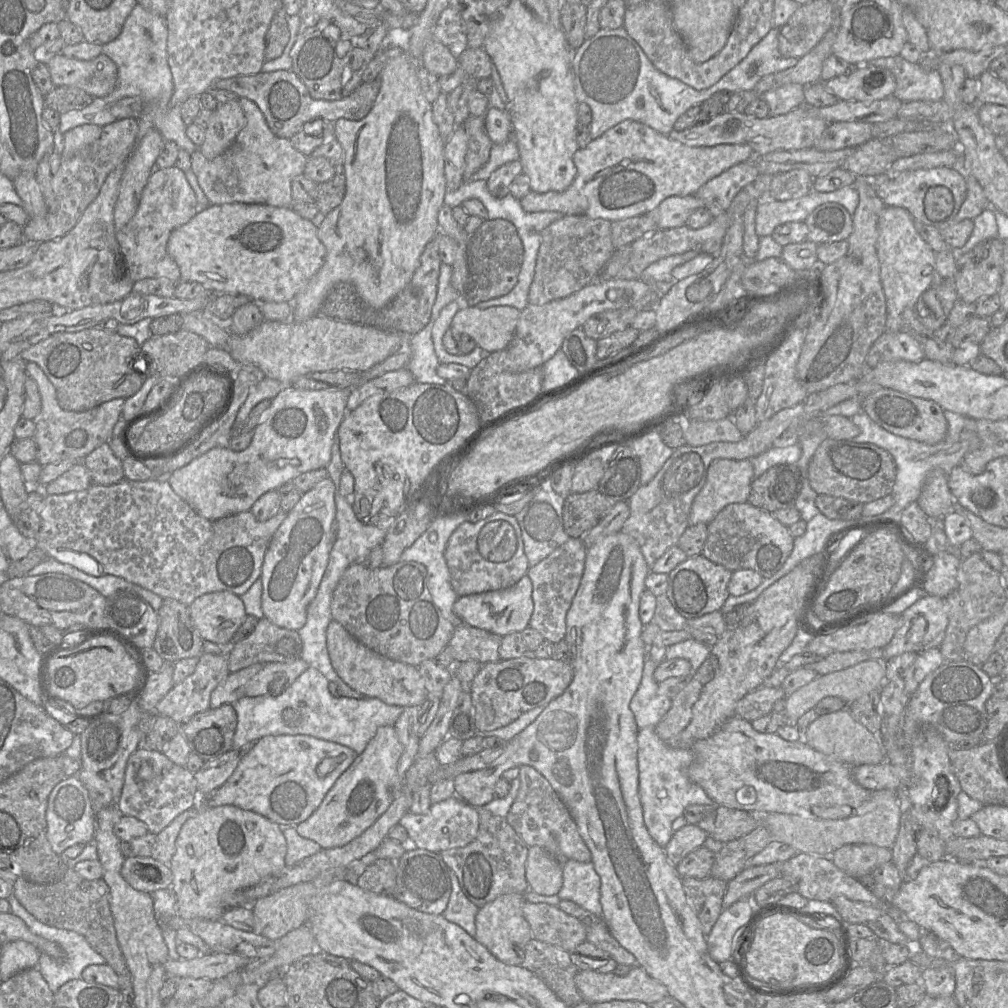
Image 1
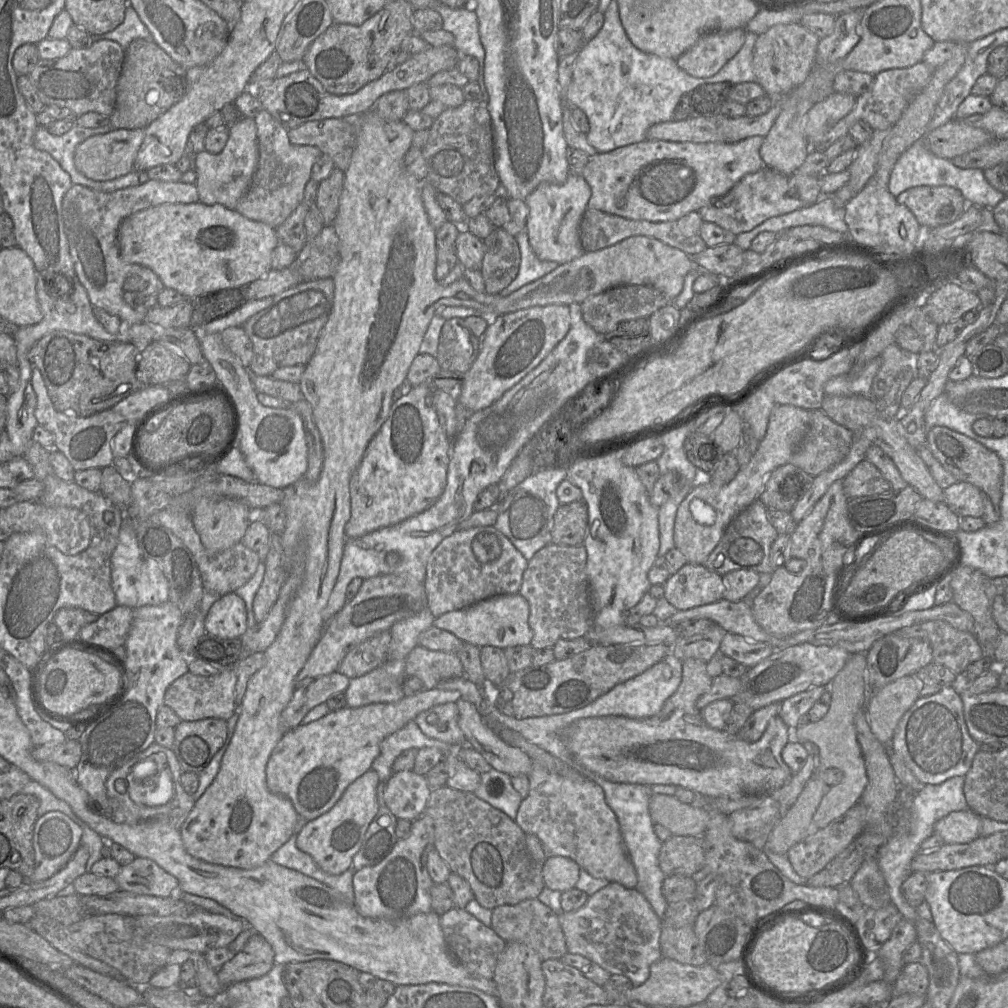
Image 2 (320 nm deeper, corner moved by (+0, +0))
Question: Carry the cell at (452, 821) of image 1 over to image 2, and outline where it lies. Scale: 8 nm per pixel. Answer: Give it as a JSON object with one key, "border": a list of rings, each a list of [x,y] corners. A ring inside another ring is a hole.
{"border":[[[413,770],[394,772],[386,783],[384,801],[397,819],[413,821],[424,813],[431,791],[425,775]]]}

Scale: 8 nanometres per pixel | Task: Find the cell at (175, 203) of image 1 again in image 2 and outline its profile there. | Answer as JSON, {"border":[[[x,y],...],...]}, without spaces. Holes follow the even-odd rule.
{"border":[[[148,180],[143,184],[106,193],[73,184],[61,203],[64,230],[69,251],[74,263],[76,279],[84,287],[94,308],[119,317],[123,325],[129,326],[145,320],[147,308],[144,305],[126,303],[123,299],[124,280],[137,275],[147,282],[143,291],[132,292],[132,298],[147,299],[164,289],[162,281],[151,269],[123,261],[120,255],[118,229],[128,216],[162,204],[191,204],[199,201],[195,184]]]}

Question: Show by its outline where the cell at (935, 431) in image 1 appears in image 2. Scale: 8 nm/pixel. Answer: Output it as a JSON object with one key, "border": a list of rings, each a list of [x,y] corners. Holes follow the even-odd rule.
{"border":[[[935,426],[928,430],[926,444],[946,471],[956,477],[959,482],[971,483],[980,490],[984,503],[983,520],[985,524],[997,523],[1001,516],[1003,476],[1003,466],[999,456],[977,441],[941,426]]]}

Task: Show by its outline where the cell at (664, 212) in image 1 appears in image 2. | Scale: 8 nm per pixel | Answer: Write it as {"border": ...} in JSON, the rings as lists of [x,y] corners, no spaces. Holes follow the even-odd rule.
{"border":[[[762,167],[745,174],[729,191],[712,197],[698,209],[703,221],[713,222],[735,235],[753,229],[763,221],[807,206],[797,197],[789,195],[789,176],[772,168]]]}

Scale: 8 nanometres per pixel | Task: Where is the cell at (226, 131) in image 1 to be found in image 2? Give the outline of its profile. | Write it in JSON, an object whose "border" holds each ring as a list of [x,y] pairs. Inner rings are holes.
{"border":[[[243,117],[239,122],[228,126],[229,137],[223,150],[212,154],[206,150],[195,156],[196,188],[199,202],[205,205],[220,204],[235,210],[246,193],[258,165],[259,151],[257,128],[253,118]]]}

